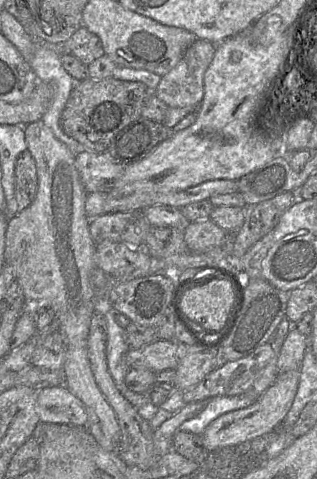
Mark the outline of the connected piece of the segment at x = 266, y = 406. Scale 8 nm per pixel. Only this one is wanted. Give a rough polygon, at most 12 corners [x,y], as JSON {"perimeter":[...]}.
{"perimeter":[[300,369],[279,374],[249,407],[212,421],[210,452],[275,430],[297,393]]}

